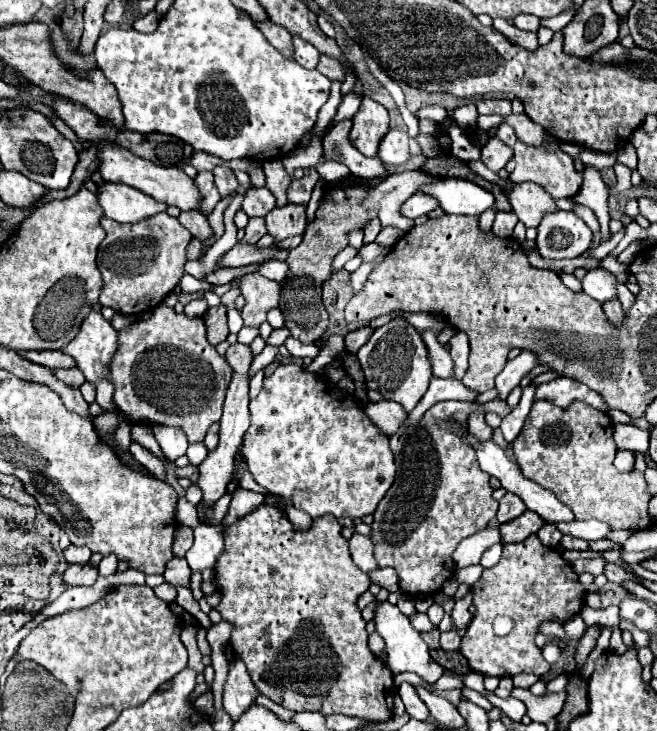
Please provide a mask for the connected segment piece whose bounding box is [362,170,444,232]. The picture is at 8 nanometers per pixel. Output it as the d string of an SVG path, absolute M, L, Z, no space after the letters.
M410 170L402 174L392 174L388 180L382 180L378 186L370 188L368 196L362 200L364 210L378 210L378 220L382 226L396 226L408 232L414 226L414 220L408 220L400 214L402 204L416 194L424 184L434 184L444 178L430 176L424 170Z

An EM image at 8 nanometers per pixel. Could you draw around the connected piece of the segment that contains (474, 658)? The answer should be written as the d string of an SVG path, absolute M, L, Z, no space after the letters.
M536 534L524 542L504 544L500 562L482 572L480 580L472 586L472 592L476 614L462 638L460 652L466 656L472 670L498 678L524 672L544 676L550 670L550 664L534 644L538 626L544 620L564 624L584 602L584 588L578 584L578 576L570 562L566 562L560 552L542 546Z

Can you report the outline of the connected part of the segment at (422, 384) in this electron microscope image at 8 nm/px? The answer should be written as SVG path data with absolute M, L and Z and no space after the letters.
M404 318L390 320L388 324L374 330L372 338L356 354L366 376L366 386L378 390L384 398L402 404L408 412L418 404L418 400L428 390L432 378L432 364L428 360L428 348L420 332L408 324Z

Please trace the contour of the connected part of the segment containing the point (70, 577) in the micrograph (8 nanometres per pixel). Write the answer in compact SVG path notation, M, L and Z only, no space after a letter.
M70 564L64 572L64 582L70 586L90 586L98 578L98 568L88 564Z

